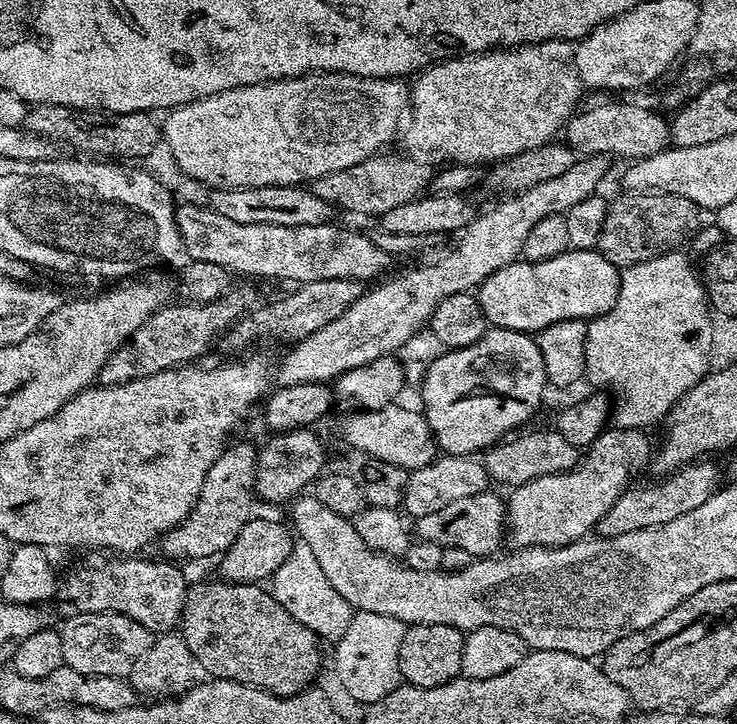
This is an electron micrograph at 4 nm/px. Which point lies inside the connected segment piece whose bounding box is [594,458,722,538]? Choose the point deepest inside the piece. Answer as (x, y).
(677, 493)

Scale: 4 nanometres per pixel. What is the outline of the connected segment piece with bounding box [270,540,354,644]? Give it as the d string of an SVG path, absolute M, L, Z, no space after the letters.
M297 541L293 545L291 558L272 576L270 591L276 601L289 611L291 617L314 630L323 641L335 644L346 634L352 621L353 606L327 581L322 566L314 558L313 550L304 541Z

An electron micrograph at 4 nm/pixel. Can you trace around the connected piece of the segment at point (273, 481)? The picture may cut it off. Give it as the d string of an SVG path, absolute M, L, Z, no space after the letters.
M299 428L293 432L277 432L269 435L269 440L259 445L256 454L255 495L272 504L280 504L299 497L307 486L315 485L325 471L324 444L315 436L312 428Z

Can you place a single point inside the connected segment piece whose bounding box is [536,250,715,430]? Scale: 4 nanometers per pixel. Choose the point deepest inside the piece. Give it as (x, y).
(652, 347)

